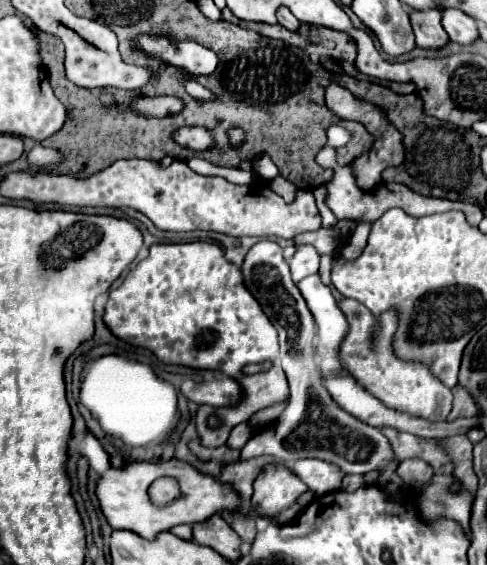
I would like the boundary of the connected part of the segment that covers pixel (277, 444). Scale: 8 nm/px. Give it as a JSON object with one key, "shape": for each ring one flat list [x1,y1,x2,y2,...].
{"shape":[[270,239,258,241,248,251,240,269,242,269,246,289,254,295,254,299,260,303,262,311,278,331,280,361,290,383,290,401,284,413,276,419,276,431,272,431,270,427,268,431,252,435,242,449,242,459,250,459,256,455,274,455,278,461,292,463,296,459,314,457,314,459,328,459,330,463,336,463,336,467,340,467,344,473,360,473,360,475,380,469,382,471,380,485,390,495,400,499,400,495,404,493,402,487,406,487,406,483,396,475,398,461,394,459,388,439,380,433,380,429,358,421,346,411,340,411,340,407,332,403,332,397,322,385,322,379,312,359,314,355,312,339,314,339,316,325,312,323,312,315,298,287,290,279,288,263,284,263,282,257,282,247]]}

